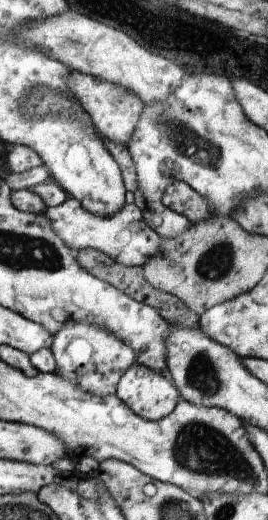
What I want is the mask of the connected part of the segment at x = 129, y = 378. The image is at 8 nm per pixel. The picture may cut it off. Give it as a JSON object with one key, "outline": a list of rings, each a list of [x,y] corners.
{"outline":[[[137,362],[126,370],[115,395],[130,406],[134,414],[153,421],[168,417],[181,398],[172,378]]]}

